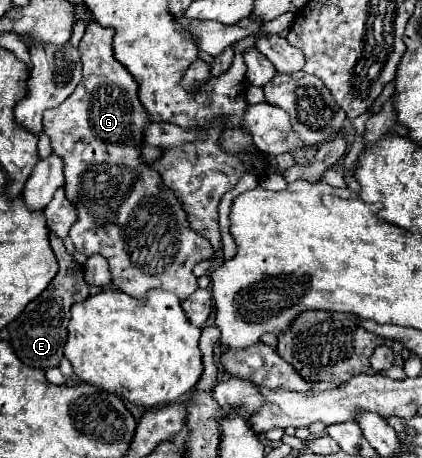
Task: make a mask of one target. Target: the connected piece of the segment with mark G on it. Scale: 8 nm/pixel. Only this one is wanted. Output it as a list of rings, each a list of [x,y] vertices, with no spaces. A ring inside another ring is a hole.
[[[96,21],[88,23],[78,47],[82,53],[84,77],[60,107],[44,113],[44,133],[50,137],[52,149],[64,159],[66,197],[74,201],[78,209],[78,221],[70,229],[70,239],[76,251],[88,257],[100,253],[108,259],[112,283],[120,291],[144,301],[150,289],[160,287],[176,293],[184,301],[198,289],[192,267],[212,253],[210,243],[190,229],[176,195],[162,183],[158,173],[140,161],[142,129],[148,125],[150,117],[138,101],[138,83],[112,55],[112,33],[112,29],[104,29]]]

